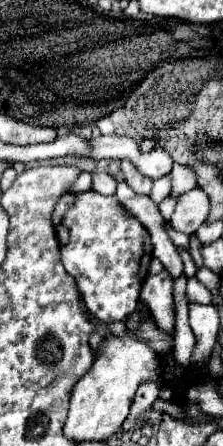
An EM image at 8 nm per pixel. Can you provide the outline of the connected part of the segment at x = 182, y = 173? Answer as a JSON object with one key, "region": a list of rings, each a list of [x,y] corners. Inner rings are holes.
{"region":[[[174,165],[170,177],[172,177],[172,191],[170,191],[172,197],[178,197],[178,195],[182,195],[182,193],[186,193],[186,191],[196,187],[196,175],[188,167]]]}

